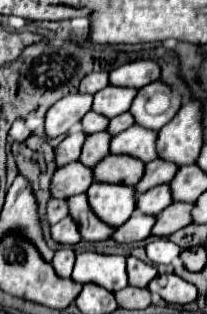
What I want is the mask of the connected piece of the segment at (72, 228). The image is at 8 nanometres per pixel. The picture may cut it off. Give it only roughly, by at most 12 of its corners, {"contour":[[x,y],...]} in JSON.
{"contour":[[74,218],[54,224],[52,238],[62,244],[78,244],[78,224]]}

